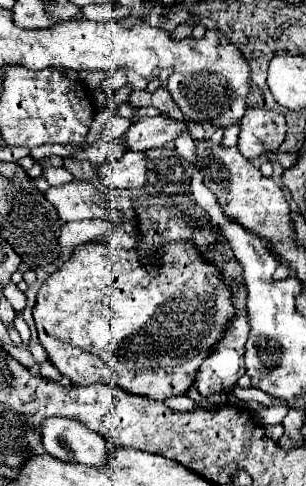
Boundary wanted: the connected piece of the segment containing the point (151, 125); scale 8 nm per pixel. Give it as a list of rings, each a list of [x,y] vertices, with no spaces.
[[[165,116],[155,118],[141,118],[139,122],[131,124],[125,138],[125,148],[129,150],[147,150],[147,148],[161,148],[165,142],[175,140],[183,132],[189,132],[187,122],[179,122]]]

